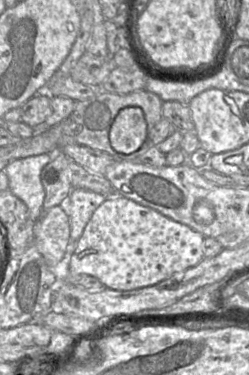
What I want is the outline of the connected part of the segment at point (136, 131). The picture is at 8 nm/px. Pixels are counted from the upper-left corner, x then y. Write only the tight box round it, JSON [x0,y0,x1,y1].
[109,107,147,154]

